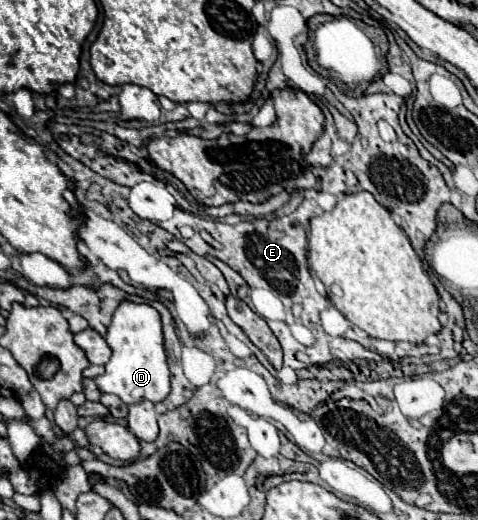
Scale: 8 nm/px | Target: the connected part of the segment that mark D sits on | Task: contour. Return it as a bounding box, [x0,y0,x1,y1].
[95,302,171,404]

